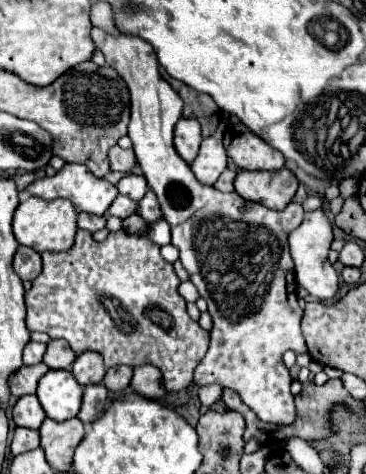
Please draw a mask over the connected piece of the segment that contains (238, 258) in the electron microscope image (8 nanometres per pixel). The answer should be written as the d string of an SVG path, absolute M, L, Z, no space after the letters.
M92 29L94 45L104 53L106 63L122 75L130 89L132 119L128 125L128 137L134 143L134 153L148 187L156 193L158 203L164 211L164 219L172 229L172 245L180 251L180 261L190 275L190 281L198 289L200 297L208 303L208 313L212 315L214 327L210 331L210 349L206 357L194 371L194 381L198 385L222 385L240 395L240 399L258 415L258 419L276 425L292 425L296 421L294 397L290 393L290 371L282 363L284 351L306 353L306 343L300 331L300 321L304 309L298 305L294 263L288 251L288 233L294 231L304 217L304 209L298 203L290 203L282 211L272 211L260 203L242 201L238 193L222 193L210 185L202 185L190 165L176 155L172 133L176 121L182 117L180 95L160 77L156 53L150 43L140 37L120 35L108 37L102 29Z

